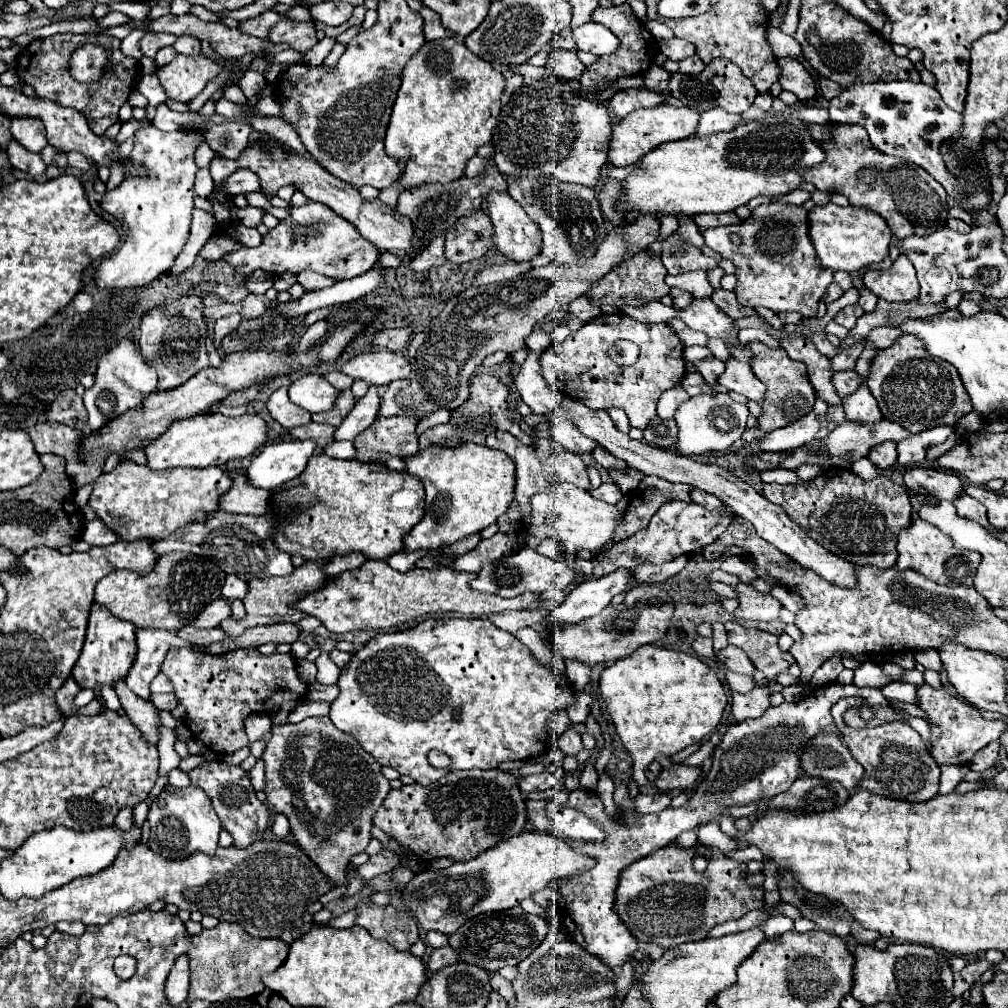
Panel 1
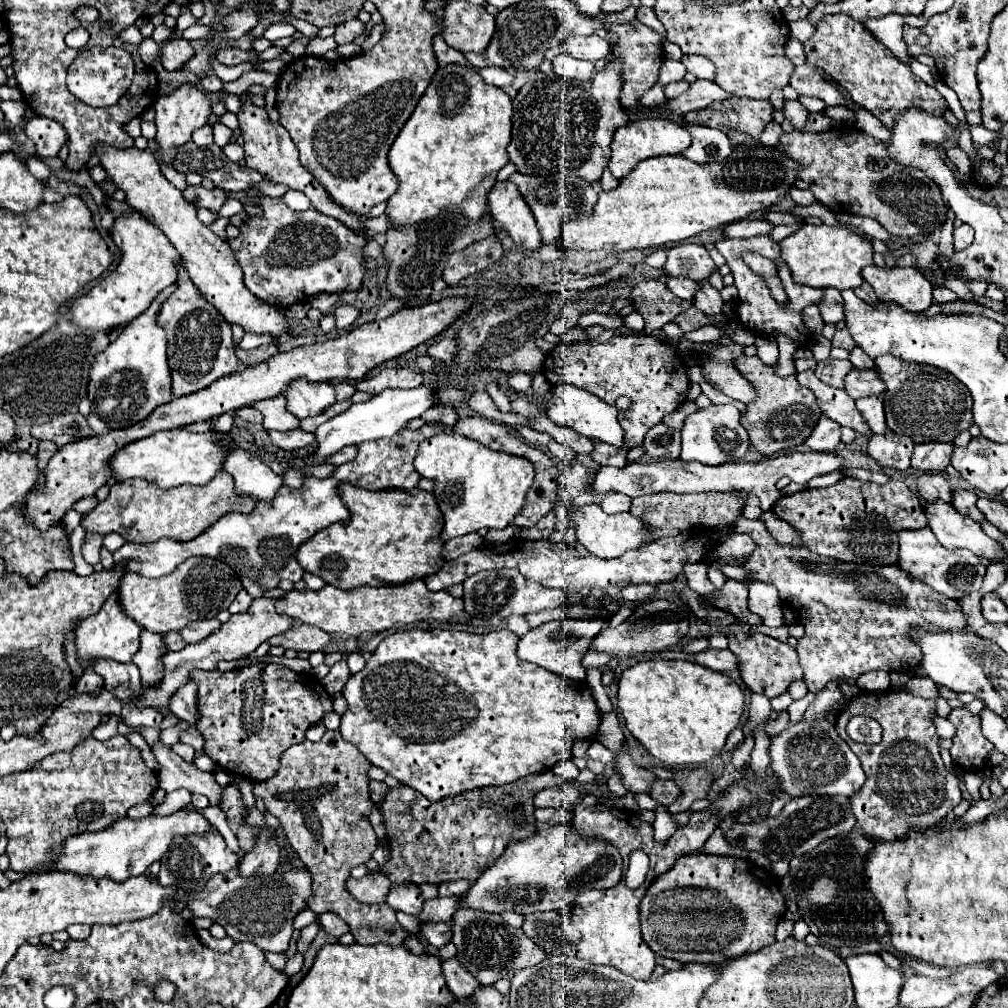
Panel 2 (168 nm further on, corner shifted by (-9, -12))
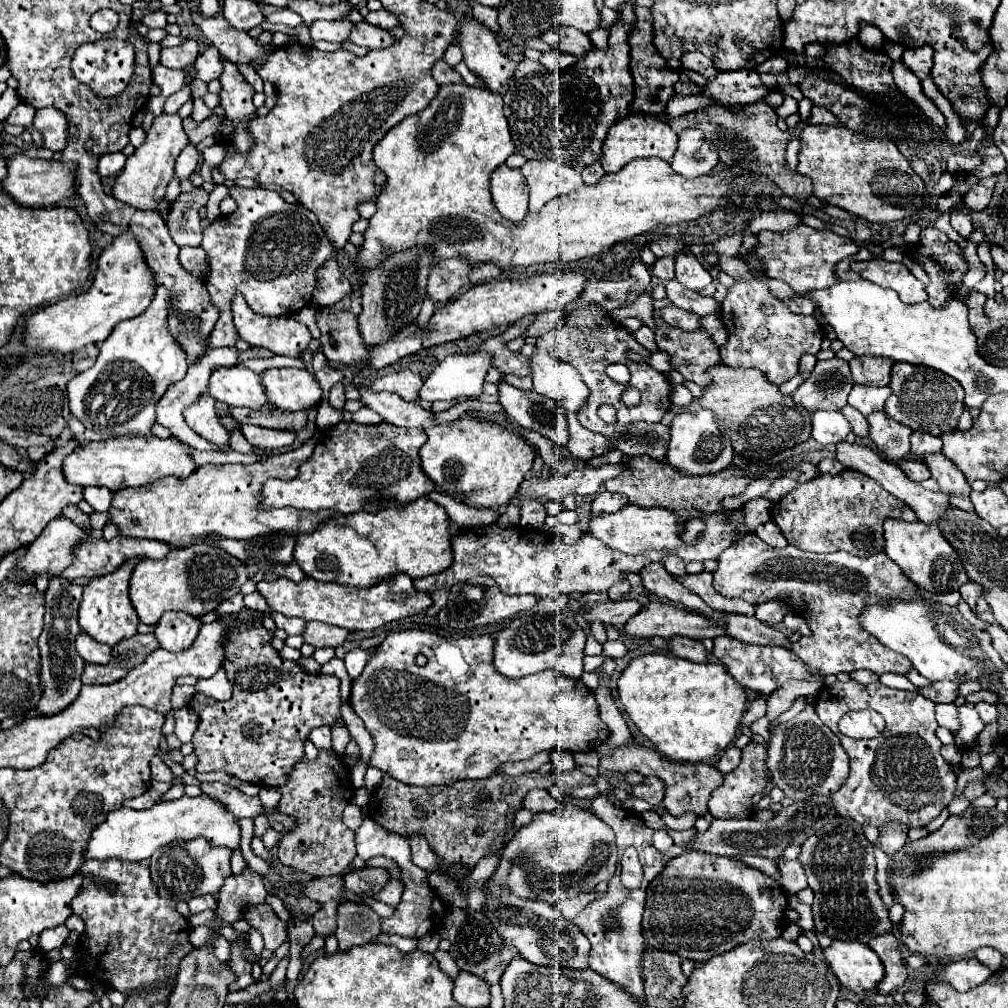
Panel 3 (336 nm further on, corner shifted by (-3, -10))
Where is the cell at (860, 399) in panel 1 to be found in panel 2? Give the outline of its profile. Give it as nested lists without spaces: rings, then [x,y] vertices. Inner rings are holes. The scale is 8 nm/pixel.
[[[867,396],[857,400],[857,410],[863,414],[867,424],[871,426],[873,434],[883,434],[887,430],[885,424],[885,410],[883,410],[883,400],[877,396]]]

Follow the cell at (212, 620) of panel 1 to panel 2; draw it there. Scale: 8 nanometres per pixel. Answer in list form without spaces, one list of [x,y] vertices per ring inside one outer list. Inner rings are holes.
[[[211,618],[211,620],[195,620],[195,622],[189,622],[183,630],[179,630],[179,634],[181,634],[181,638],[187,644],[195,644],[195,642],[205,640],[219,626],[221,626],[221,622],[217,618]]]

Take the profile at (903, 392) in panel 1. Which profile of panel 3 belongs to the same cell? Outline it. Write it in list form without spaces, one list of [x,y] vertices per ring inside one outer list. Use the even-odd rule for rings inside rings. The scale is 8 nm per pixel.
[[[893,364],[889,388],[893,390],[893,394],[885,402],[885,414],[895,422],[909,426],[913,432],[921,430],[933,436],[953,432],[959,422],[959,416],[965,410],[963,388],[951,376],[945,376],[935,368],[913,366],[913,364]]]

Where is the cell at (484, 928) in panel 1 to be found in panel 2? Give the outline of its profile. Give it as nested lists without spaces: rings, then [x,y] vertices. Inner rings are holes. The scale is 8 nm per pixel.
[[[459,908],[451,920],[451,932],[453,932],[451,942],[457,948],[455,958],[483,986],[491,986],[501,978],[511,980],[517,970],[535,966],[545,958],[545,952],[539,946],[535,946],[533,940],[527,938],[521,928],[513,928],[513,926],[505,924],[499,914],[487,914],[481,910]]]

